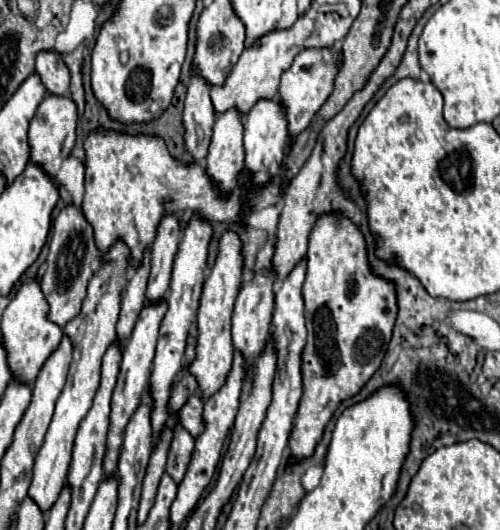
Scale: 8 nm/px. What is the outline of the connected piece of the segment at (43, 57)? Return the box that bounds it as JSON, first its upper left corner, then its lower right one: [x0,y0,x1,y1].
[37,49,69,95]

